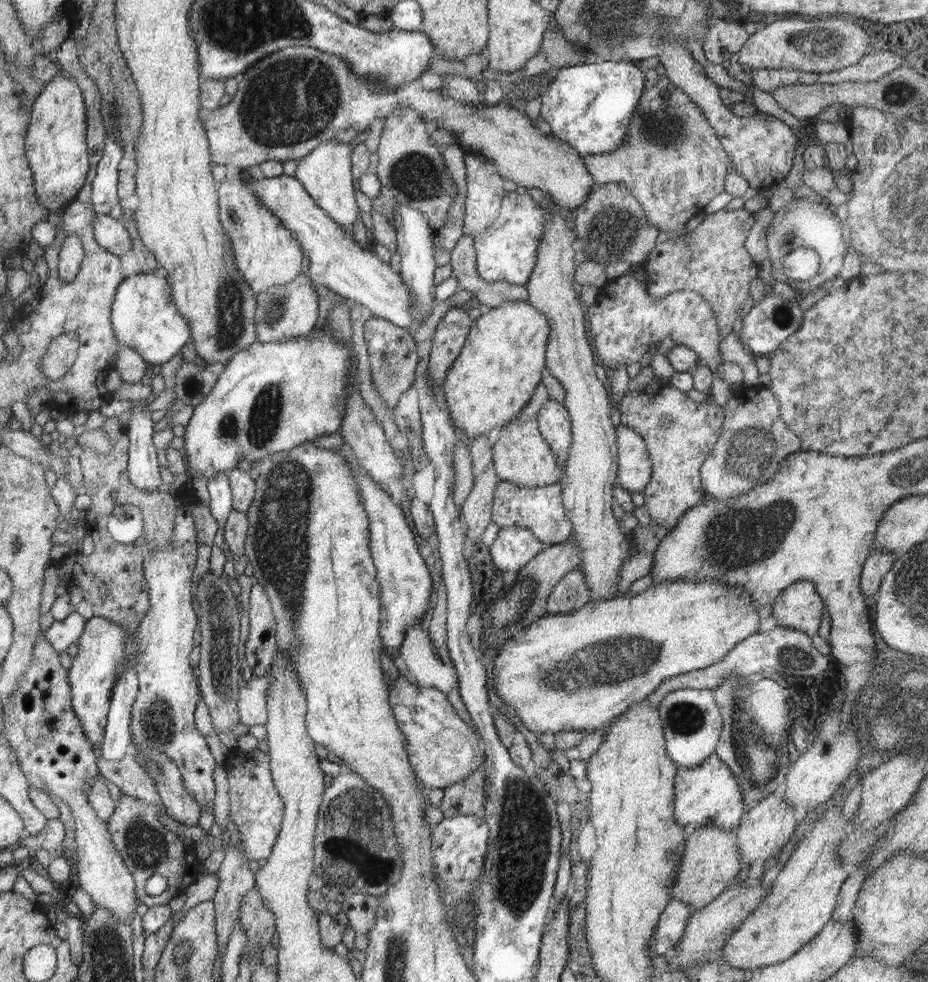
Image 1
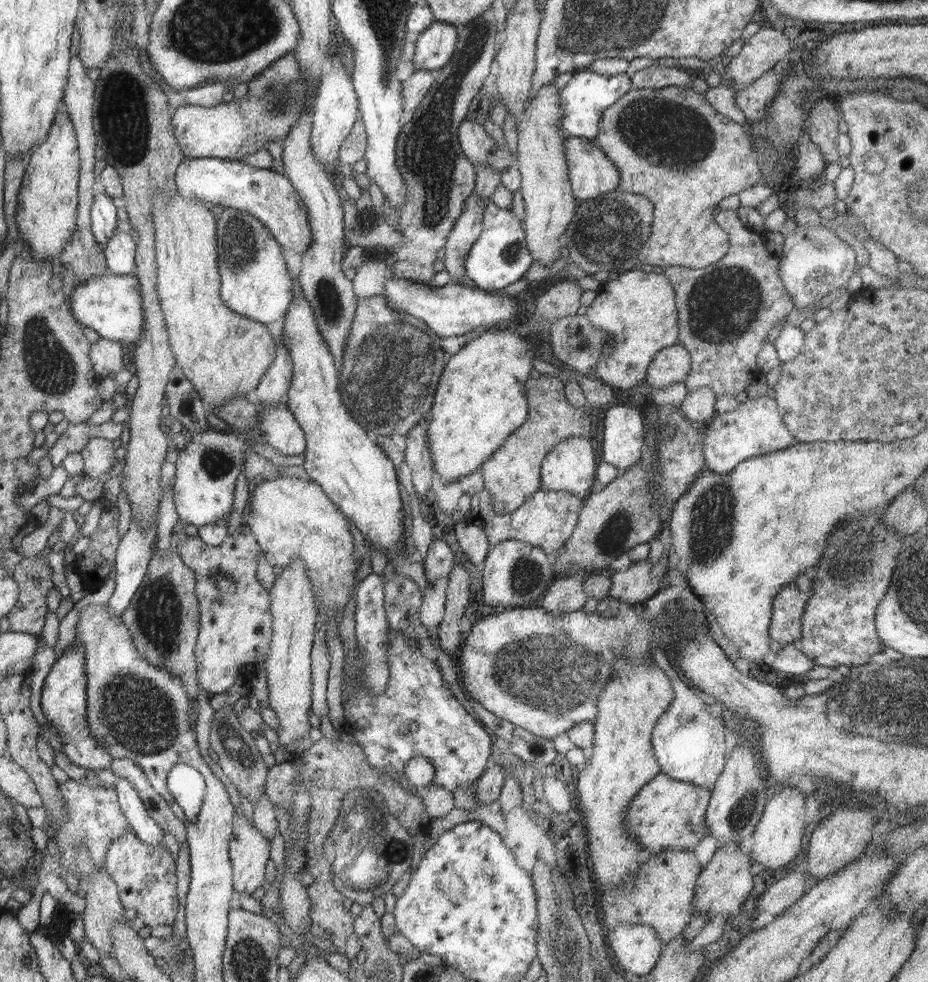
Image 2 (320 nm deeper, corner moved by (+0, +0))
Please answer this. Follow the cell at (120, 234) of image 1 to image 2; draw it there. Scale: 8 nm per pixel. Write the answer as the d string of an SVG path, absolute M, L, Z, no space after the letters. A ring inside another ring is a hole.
M120 229L106 242L104 253L107 257L108 272L116 275L135 274L135 249L137 245L128 234Z

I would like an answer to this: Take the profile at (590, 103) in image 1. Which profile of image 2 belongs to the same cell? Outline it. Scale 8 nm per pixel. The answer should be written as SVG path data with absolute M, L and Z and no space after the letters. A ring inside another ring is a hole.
M590 69L574 72L570 82L559 91L560 112L562 112L562 115L560 115L562 119L558 122L559 128L563 131L567 130L572 137L594 142L598 135L600 118L602 118L604 112L633 88L630 75L630 72L626 72L606 76Z

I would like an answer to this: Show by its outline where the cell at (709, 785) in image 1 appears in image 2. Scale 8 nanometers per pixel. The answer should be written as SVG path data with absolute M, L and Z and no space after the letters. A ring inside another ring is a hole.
M660 771L650 782L643 784L635 799L632 799L623 824L628 824L625 826L627 832L651 854L666 849L694 851L698 842L710 835L705 822L710 797L710 790L691 782L680 782Z

